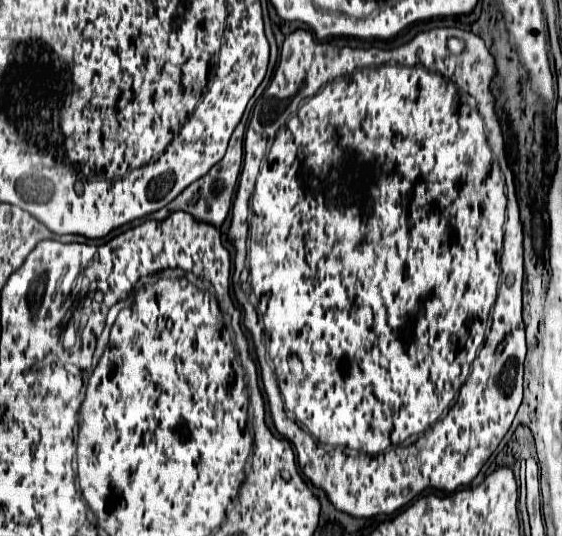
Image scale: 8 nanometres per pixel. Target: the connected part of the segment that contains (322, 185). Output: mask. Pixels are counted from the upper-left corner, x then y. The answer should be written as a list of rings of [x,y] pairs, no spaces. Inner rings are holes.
[[[432,28],[428,32],[420,32],[410,42],[394,50],[381,50],[377,47],[338,48],[328,42],[316,40],[310,30],[296,30],[284,40],[278,68],[270,80],[270,86],[256,100],[252,120],[246,130],[244,168],[240,174],[238,194],[234,198],[232,226],[228,232],[228,236],[232,238],[236,246],[234,276],[232,276],[234,292],[244,310],[244,324],[252,332],[252,338],[256,344],[258,364],[262,370],[262,382],[264,382],[270,416],[274,420],[276,430],[294,444],[298,464],[302,472],[312,480],[312,484],[322,488],[338,510],[350,516],[356,516],[356,518],[394,514],[428,488],[440,490],[440,492],[452,492],[458,486],[472,482],[476,474],[480,472],[480,468],[484,466],[484,462],[490,458],[490,454],[498,448],[500,440],[510,430],[510,424],[522,402],[522,368],[524,368],[524,356],[526,356],[524,323],[520,318],[523,307],[524,236],[514,176],[508,165],[508,153],[502,127],[494,110],[495,99],[490,96],[488,89],[492,74],[494,74],[494,58],[488,52],[484,40],[472,32],[464,32],[458,28]],[[450,36],[464,38],[466,50],[462,54],[458,56],[450,54],[450,50],[446,48],[446,40]],[[272,136],[276,138],[272,142],[268,158],[264,160],[268,138]],[[250,210],[252,210],[250,222],[256,220],[256,230],[250,230],[248,268],[250,268],[252,294],[260,296],[260,302],[254,304],[258,312],[246,298],[246,290],[248,290],[246,240],[248,240]],[[498,262],[502,266],[502,286],[498,286],[500,282]]]

